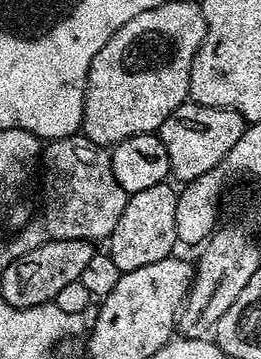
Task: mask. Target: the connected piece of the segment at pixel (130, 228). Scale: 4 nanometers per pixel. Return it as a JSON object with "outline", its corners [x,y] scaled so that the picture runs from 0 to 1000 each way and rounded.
{"outline":[[[651,507],[567,518],[567,529],[517,535],[487,554],[475,596],[460,596],[460,618],[444,618],[444,641],[429,641],[414,663],[414,708],[429,730],[444,730],[456,760],[536,752],[536,741],[582,741],[582,730],[655,721],[663,702],[651,699],[667,680],[686,677],[674,652],[682,535],[663,518]]]}

